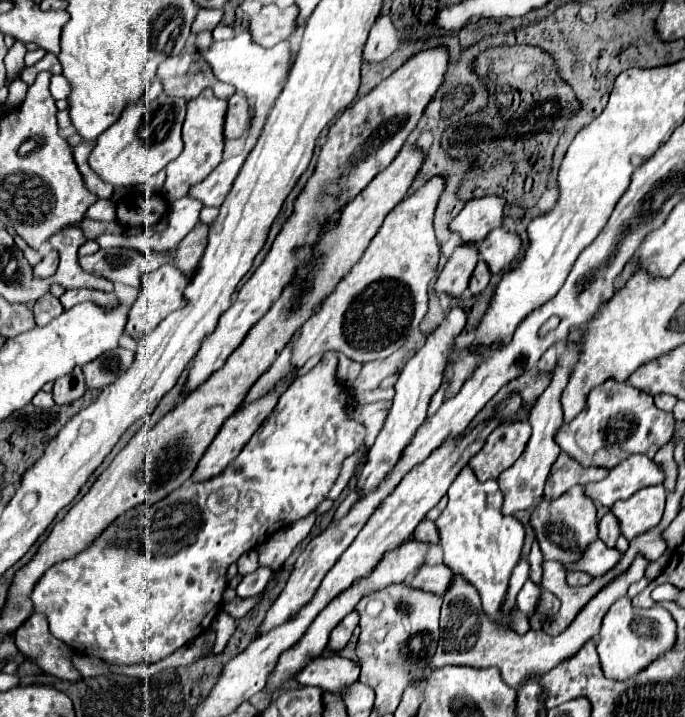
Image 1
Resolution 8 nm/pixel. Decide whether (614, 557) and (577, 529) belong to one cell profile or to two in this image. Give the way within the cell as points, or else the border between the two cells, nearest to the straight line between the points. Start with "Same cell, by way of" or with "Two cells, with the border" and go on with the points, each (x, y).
Two cells, with the border (570, 570), (571, 567), (580, 562), (588, 546), (599, 539)

